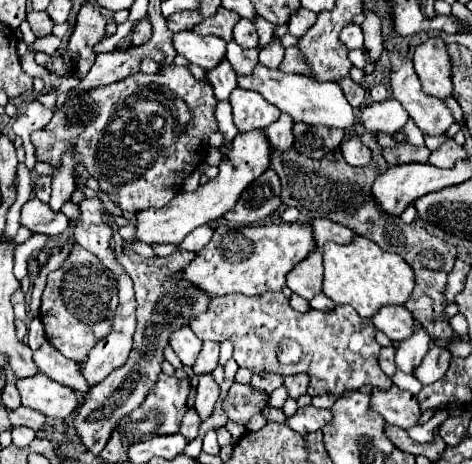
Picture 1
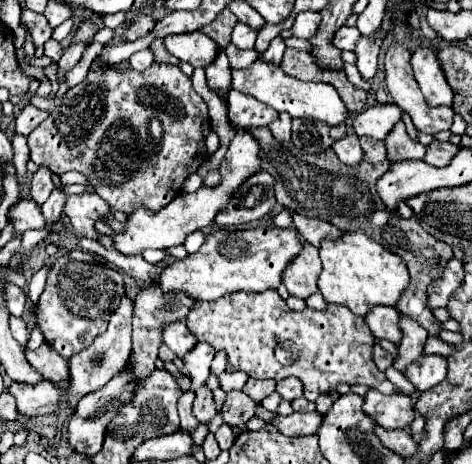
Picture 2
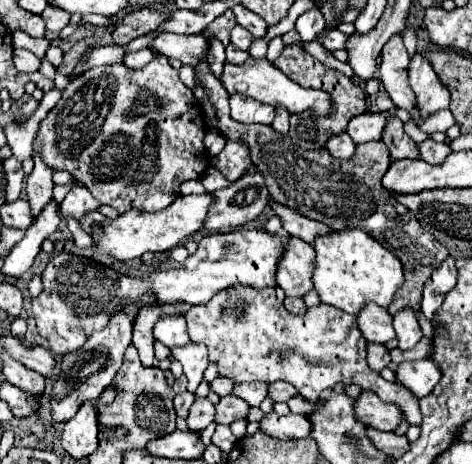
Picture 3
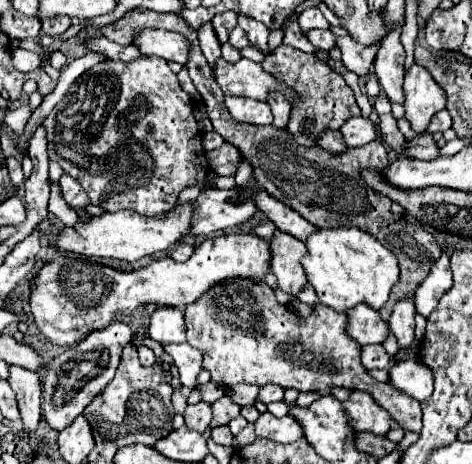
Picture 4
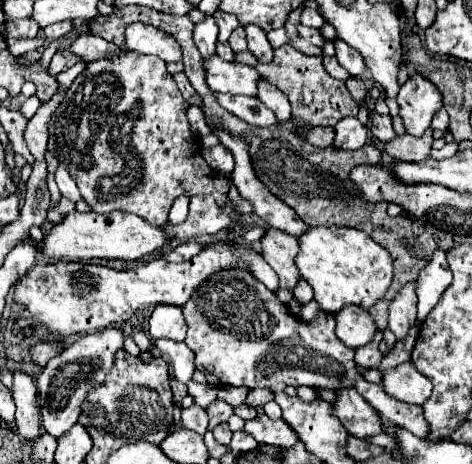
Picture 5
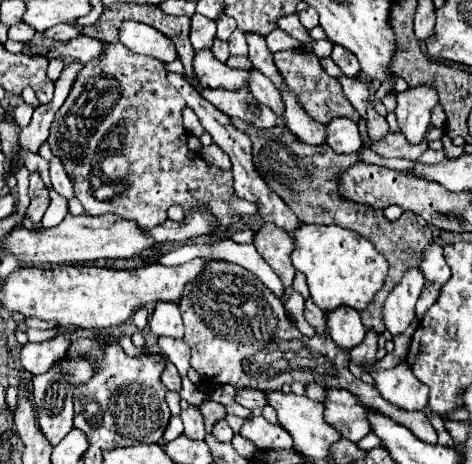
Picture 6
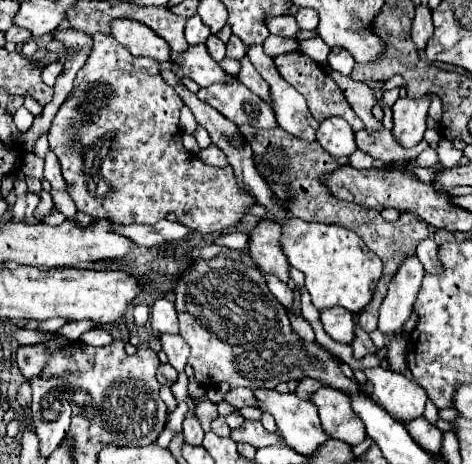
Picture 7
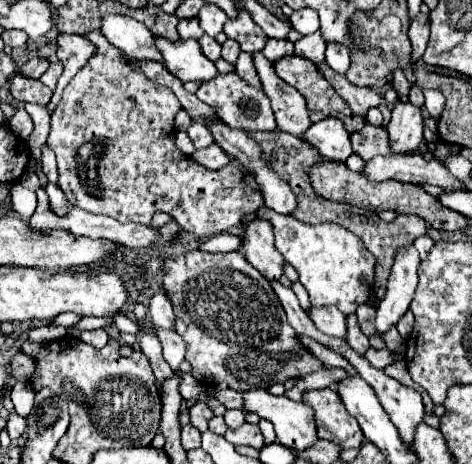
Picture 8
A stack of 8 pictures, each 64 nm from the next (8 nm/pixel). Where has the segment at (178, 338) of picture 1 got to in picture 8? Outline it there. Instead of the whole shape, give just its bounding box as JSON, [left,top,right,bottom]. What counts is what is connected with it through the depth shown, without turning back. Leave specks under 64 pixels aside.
[148,292,174,330]

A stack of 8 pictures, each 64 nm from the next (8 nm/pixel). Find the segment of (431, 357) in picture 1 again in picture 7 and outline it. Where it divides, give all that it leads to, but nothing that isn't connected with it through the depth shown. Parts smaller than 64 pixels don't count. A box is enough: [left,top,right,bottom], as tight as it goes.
[364,368,426,422]

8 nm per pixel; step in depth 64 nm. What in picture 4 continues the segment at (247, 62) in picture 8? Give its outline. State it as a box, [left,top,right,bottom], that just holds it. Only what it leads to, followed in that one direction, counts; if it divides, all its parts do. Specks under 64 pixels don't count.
[266,92,292,128]

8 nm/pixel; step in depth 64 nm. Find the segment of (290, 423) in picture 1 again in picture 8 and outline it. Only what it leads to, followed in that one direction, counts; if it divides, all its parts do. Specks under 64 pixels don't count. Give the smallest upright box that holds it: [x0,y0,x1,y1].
[224,424,264,448]

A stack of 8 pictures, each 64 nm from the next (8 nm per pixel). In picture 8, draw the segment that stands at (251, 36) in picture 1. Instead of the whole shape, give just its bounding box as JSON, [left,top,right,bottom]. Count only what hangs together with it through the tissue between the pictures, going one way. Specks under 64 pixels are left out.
[222,40,240,64]

